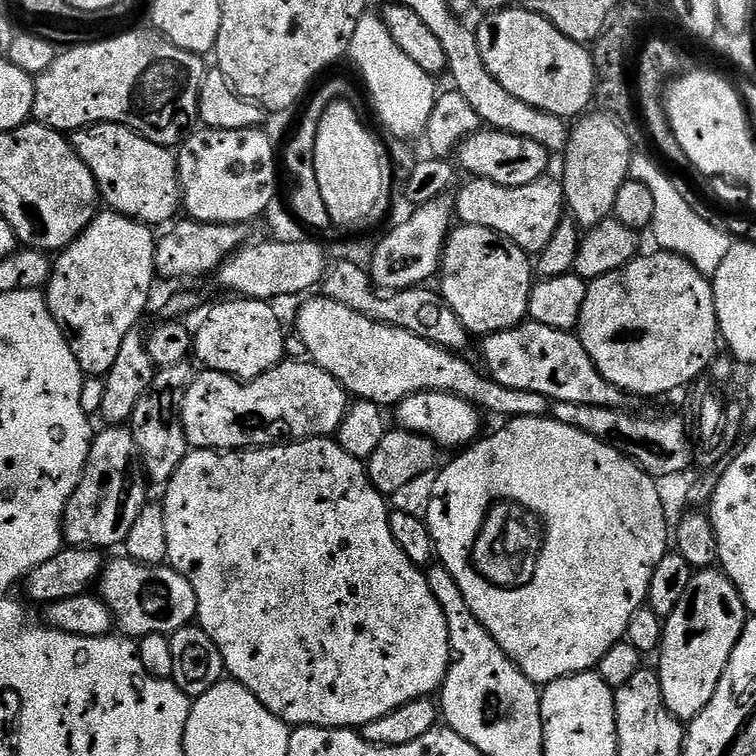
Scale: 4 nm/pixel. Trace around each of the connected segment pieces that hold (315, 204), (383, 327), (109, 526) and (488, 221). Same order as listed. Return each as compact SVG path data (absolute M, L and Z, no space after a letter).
M328 80L316 93L314 92L307 97L303 105L304 113L301 114L296 129L289 134L288 141L284 144L284 152L282 148L282 168L283 171L284 168L288 171L288 176L292 179L290 211L308 230L333 227L330 210L326 210L326 201L322 198L322 190L318 190L318 174L314 174L314 146L318 143L318 125L322 120L322 114L326 112L326 106L349 95L348 84L344 80Z
M320 294L318 298L308 301L298 312L296 334L306 343L307 359L331 374L349 393L357 399L364 399L379 404L383 408L390 408L412 396L415 392L449 392L476 405L477 409L485 413L493 412L503 418L518 416L544 416L549 411L548 397L531 392L530 390L514 390L502 386L497 380L485 374L479 367L475 368L470 361L464 360L463 355L450 352L440 344L430 342L408 328L392 327L386 323L366 318L357 311L350 310L342 303Z
M104 426L101 432L99 429L92 437L84 477L64 504L65 541L77 548L97 550L123 545L130 534L130 526L134 526L149 499L147 487L144 465L138 462L131 427Z
M545 174L524 186L502 186L479 178L467 182L469 184L462 185L460 193L454 196L454 212L459 223L486 226L510 238L529 254L539 254L544 249L566 215L564 185L559 179L551 180L551 175Z

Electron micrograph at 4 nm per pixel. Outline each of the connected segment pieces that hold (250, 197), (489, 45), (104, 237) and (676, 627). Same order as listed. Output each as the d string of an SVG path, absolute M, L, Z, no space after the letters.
M201 127L199 131L193 131L178 148L183 211L191 219L207 224L247 225L255 216L263 217L278 196L278 152L272 149L271 138L260 128L220 130Z
M505 6L485 16L488 17L474 28L478 50L482 50L486 70L490 70L510 94L543 112L565 118L579 117L587 109L584 107L593 103L596 67L585 45L566 38L566 34L559 32L536 10L527 12L524 8Z
M100 210L81 236L55 257L52 275L48 277L46 285L48 309L63 328L85 377L107 377L118 358L118 350L126 334L134 331L136 323L148 308L152 283L158 280L154 262L158 236L152 232L155 231L141 220L132 220L121 212Z
M711 567L693 575L682 602L664 620L664 637L658 649L662 698L677 720L691 722L714 698L714 690L749 619L742 594L724 571Z

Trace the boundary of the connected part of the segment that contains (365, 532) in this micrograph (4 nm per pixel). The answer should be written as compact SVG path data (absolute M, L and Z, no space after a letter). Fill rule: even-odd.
M313 438L310 440L276 442L271 446L253 446L247 450L192 450L189 451L188 456L178 468L174 470L174 474L168 479L163 492L162 503L164 517L166 518L166 546L168 547L167 563L176 571L181 572L183 576L191 579L196 595L198 627L206 634L210 634L210 638L214 638L214 642L224 659L227 675L231 679L237 680L242 686L246 686L246 690L250 690L250 694L254 694L254 698L258 698L262 702L262 706L266 706L266 710L270 710L285 724L289 726L313 724L319 728L354 728L360 730L363 729L364 725L374 722L394 710L398 710L398 706L406 706L406 702L431 697L443 685L448 673L448 665L452 663L452 647L448 641L446 614L442 614L442 606L438 602L438 598L434 598L434 594L428 585L427 575L417 565L410 562L410 558L406 556L402 546L394 538L394 534L390 530L390 518L388 517L390 504L384 493L379 492L370 482L367 467L350 454L346 454L346 450L342 450L342 446L337 444L335 439Z

